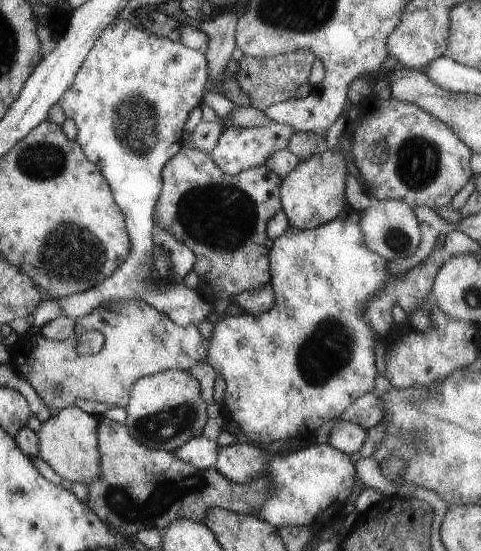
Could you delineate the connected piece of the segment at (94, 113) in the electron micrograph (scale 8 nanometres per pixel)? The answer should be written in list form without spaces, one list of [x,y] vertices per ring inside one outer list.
[[[115,17],[99,34],[69,88],[60,96],[59,106],[66,118],[75,124],[74,141],[84,157],[100,169],[112,199],[123,213],[131,248],[127,258],[99,284],[83,293],[37,305],[27,333],[39,333],[39,326],[59,315],[73,319],[85,316],[111,298],[145,302],[179,326],[197,325],[213,311],[211,304],[200,298],[194,289],[184,287],[182,282],[169,286],[147,282],[161,169],[181,148],[185,119],[202,103],[201,94],[206,83],[204,51],[189,50],[180,42],[154,35],[129,17],[124,20]]]

